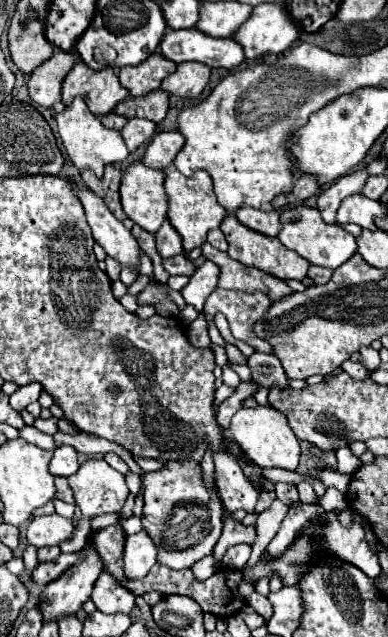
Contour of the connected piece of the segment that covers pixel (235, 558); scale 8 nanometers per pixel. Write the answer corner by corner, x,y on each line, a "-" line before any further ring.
242,543
242,545
228,547
228,551
226,551
224,557
222,557
222,567
224,567
224,569
244,567
244,563
248,561
248,557
250,557
250,545

